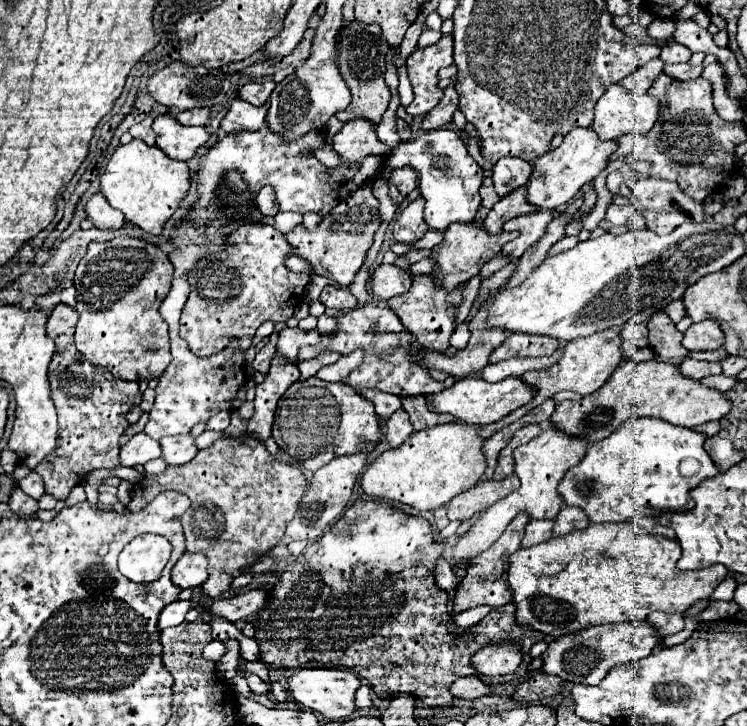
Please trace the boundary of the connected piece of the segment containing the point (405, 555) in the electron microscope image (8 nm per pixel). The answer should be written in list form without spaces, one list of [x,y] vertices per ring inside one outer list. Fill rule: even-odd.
[[[355,500],[351,506],[345,508],[343,516],[317,542],[313,542],[303,554],[299,554],[297,560],[291,562],[279,576],[265,608],[257,614],[255,622],[255,640],[259,644],[261,660],[295,668],[303,666],[309,660],[315,660],[321,664],[331,664],[335,668],[347,668],[357,676],[365,676],[365,680],[377,694],[411,694],[415,698],[421,698],[427,706],[449,706],[451,684],[457,678],[475,672],[471,666],[471,656],[485,646],[513,642],[521,648],[523,654],[523,662],[519,664],[519,668],[513,674],[487,680],[489,684],[527,680],[531,672],[529,650],[535,638],[529,636],[525,628],[515,624],[515,608],[503,606],[503,614],[499,610],[493,610],[493,620],[483,618],[479,624],[465,628],[467,634],[463,636],[449,632],[449,596],[435,584],[435,562],[445,548],[445,542],[435,540],[429,520],[405,514],[403,510],[383,502]],[[321,640],[325,640],[327,644],[323,646]]]

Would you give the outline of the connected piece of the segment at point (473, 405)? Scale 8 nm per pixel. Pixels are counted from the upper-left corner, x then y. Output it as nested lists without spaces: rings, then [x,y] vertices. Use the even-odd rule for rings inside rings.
[[[509,376],[507,380],[501,382],[485,382],[481,378],[463,378],[457,380],[451,388],[445,388],[439,394],[429,396],[429,408],[435,412],[447,412],[451,416],[455,416],[461,422],[467,424],[477,424],[477,426],[485,426],[485,424],[493,424],[497,420],[501,420],[503,416],[507,416],[509,412],[513,412],[515,408],[531,402],[535,396],[535,392],[531,392],[531,388],[527,388],[527,384],[523,384],[523,378],[517,376]]]

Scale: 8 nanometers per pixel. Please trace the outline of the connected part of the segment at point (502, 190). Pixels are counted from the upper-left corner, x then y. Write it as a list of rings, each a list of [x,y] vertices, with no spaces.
[[[503,156],[493,166],[493,182],[499,196],[523,186],[531,176],[531,164],[517,156]]]

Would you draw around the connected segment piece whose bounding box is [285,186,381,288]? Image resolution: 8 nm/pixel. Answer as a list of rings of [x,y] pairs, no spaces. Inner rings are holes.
[[[363,186],[361,190],[357,190],[355,194],[351,194],[347,200],[343,200],[341,204],[337,204],[337,206],[321,220],[321,224],[319,224],[317,230],[309,232],[309,230],[305,230],[303,226],[297,226],[297,228],[295,228],[293,232],[289,232],[285,238],[287,238],[287,242],[295,248],[295,254],[301,256],[301,258],[305,258],[305,260],[313,266],[313,272],[315,272],[315,274],[325,276],[325,278],[331,278],[331,280],[335,280],[339,286],[345,286],[345,288],[347,288],[347,286],[351,286],[351,282],[355,280],[355,276],[357,276],[357,272],[359,272],[359,268],[361,268],[361,264],[363,264],[363,260],[365,260],[365,254],[367,254],[367,250],[371,248],[371,244],[373,244],[373,236],[375,236],[375,232],[377,232],[379,226],[381,226],[379,200],[373,196],[371,186]]]

